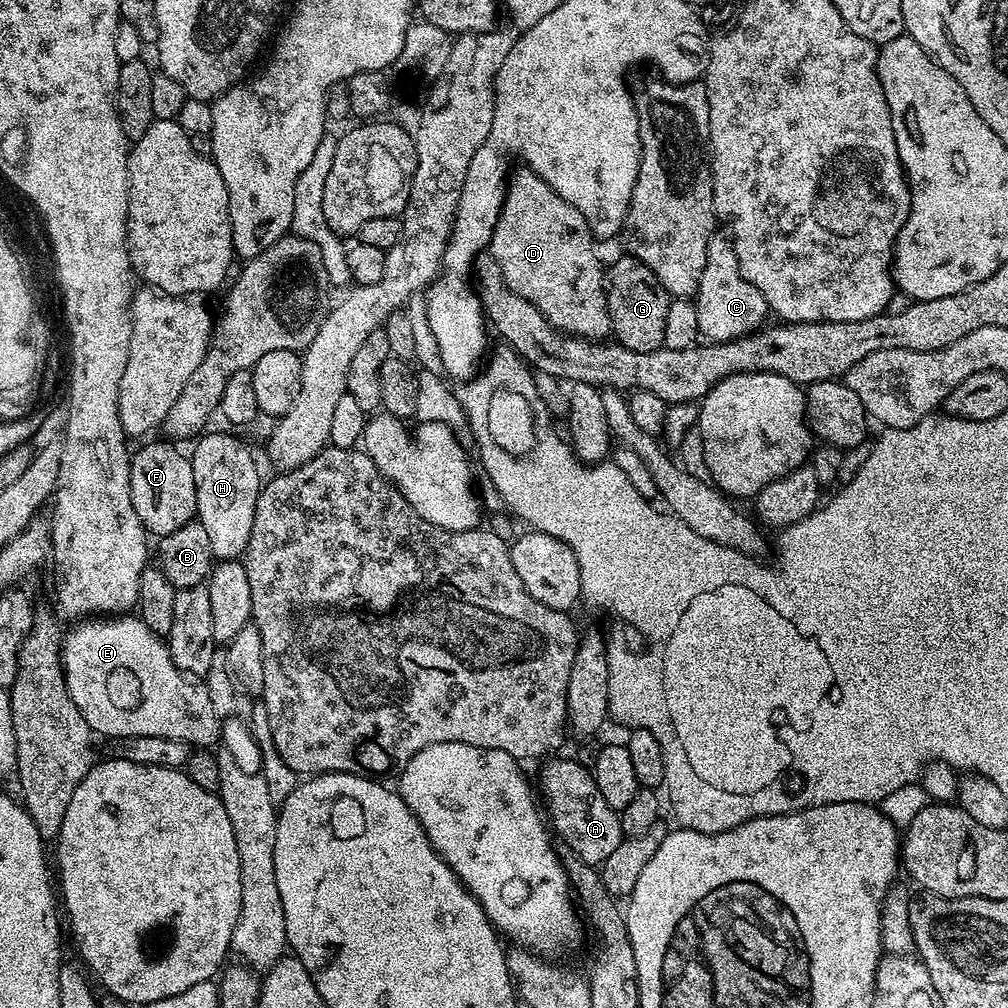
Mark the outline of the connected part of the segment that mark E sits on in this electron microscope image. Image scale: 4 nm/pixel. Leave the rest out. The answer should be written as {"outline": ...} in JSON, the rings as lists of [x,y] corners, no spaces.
{"outline":[[[124,614],[119,618],[88,618],[77,624],[80,625],[69,632],[67,629],[62,636],[64,677],[70,698],[74,698],[74,704],[78,710],[82,710],[82,718],[86,718],[93,733],[100,735],[101,732],[111,738],[174,738],[189,746],[212,746],[221,739],[222,718],[215,713],[214,700],[210,698],[207,683],[174,666],[167,643],[153,635],[150,627],[144,625],[140,618]]]}

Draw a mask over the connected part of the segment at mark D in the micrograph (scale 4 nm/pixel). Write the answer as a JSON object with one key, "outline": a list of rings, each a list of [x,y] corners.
{"outline":[[[520,166],[520,169],[513,171],[506,181],[506,191],[504,194],[504,208],[500,212],[500,217],[496,223],[496,229],[492,235],[490,245],[490,255],[496,260],[498,266],[501,267],[502,278],[505,284],[514,294],[520,295],[524,299],[528,299],[530,303],[537,308],[548,319],[549,323],[565,334],[571,334],[577,337],[583,337],[586,340],[603,341],[605,338],[612,336],[612,323],[610,322],[610,314],[608,313],[608,294],[606,291],[606,272],[600,268],[600,260],[596,257],[596,252],[592,249],[594,245],[594,237],[592,231],[588,228],[586,218],[578,210],[574,210],[574,206],[570,206],[570,202],[566,202],[566,198],[562,198],[555,190],[552,189],[547,182],[538,174],[534,174],[531,168]]]}

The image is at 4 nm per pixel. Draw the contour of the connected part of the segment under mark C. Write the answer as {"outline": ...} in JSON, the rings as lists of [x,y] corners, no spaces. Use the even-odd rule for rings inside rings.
{"outline":[[[724,234],[713,235],[709,239],[706,270],[702,270],[702,282],[694,303],[698,310],[698,330],[701,337],[717,344],[725,344],[729,340],[737,340],[739,336],[755,333],[765,323],[764,315],[769,315],[770,312],[760,291],[742,274],[731,239]]]}

